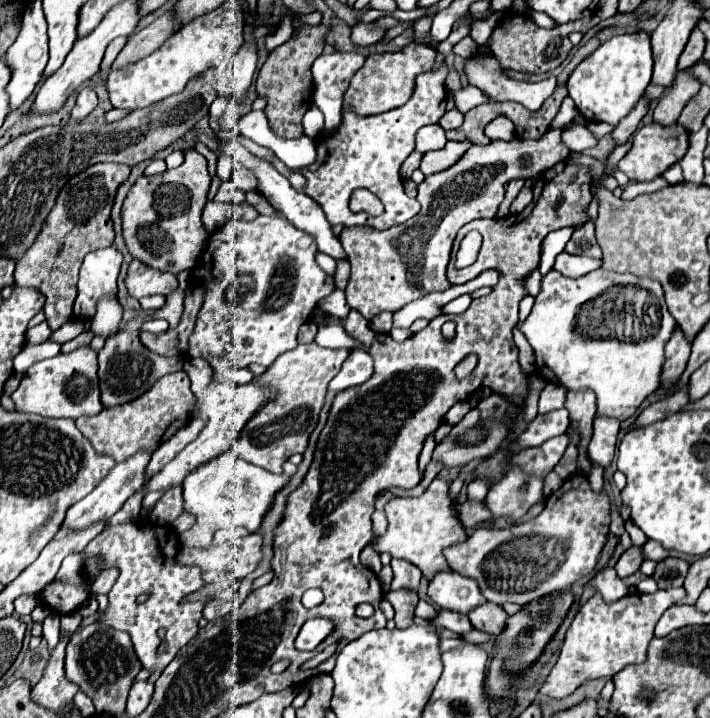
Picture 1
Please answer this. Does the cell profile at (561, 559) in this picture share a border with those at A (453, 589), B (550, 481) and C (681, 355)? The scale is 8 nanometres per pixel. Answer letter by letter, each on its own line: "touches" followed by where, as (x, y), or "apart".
A: touches (474, 581)
B: touches (556, 490)
C: apart

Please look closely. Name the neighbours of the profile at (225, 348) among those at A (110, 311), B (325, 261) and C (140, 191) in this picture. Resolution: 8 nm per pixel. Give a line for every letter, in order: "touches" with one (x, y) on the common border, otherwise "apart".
A: apart
B: touches (320, 266)
C: touches (202, 254)

